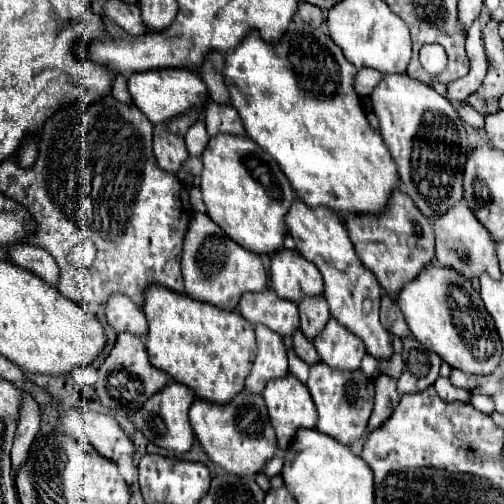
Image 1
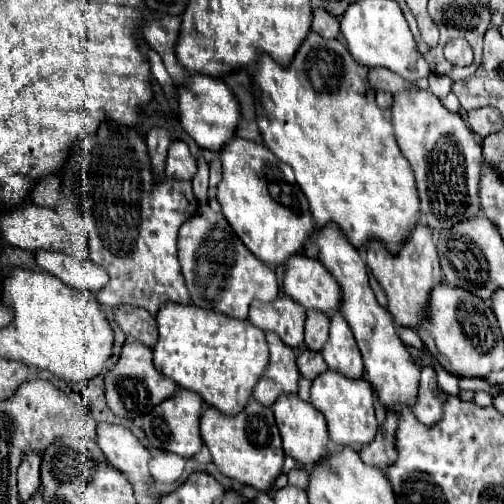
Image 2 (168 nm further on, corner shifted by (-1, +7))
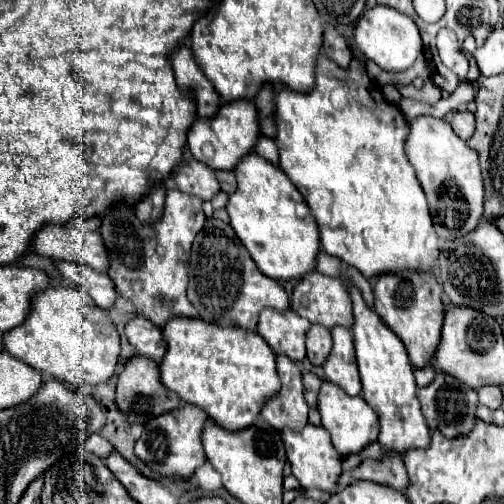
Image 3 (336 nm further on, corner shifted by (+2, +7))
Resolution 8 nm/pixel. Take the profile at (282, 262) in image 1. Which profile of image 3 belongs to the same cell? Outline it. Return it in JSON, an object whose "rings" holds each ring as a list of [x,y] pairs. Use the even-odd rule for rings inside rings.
{"rings":[[[309,272],[305,278],[301,278],[293,290],[291,296],[291,308],[307,318],[313,324],[323,324],[325,328],[333,328],[333,326],[345,326],[351,328],[353,326],[353,314],[351,314],[351,296],[347,290],[347,284],[341,278],[331,278],[331,276],[323,276],[319,272]]]}

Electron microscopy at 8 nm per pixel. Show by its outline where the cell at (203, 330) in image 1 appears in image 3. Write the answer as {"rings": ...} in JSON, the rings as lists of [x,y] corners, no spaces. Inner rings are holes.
{"rings":[[[175,318],[163,328],[167,354],[161,362],[161,382],[183,402],[197,404],[225,430],[253,426],[265,398],[281,390],[275,354],[257,332],[223,328],[199,318]]]}

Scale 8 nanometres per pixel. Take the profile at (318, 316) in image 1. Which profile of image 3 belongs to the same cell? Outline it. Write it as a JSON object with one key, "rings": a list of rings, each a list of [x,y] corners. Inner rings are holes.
{"rings":[[[313,324],[307,332],[307,360],[313,366],[323,366],[331,354],[331,332],[321,324]]]}

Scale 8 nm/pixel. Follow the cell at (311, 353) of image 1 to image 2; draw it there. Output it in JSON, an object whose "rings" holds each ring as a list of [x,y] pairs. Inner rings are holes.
{"rings":[[[306,348],[298,356],[298,368],[300,368],[300,374],[302,376],[306,376],[308,380],[312,380],[320,372],[324,372],[328,366],[324,364],[324,358],[322,358],[320,352],[312,352],[312,350]]]}

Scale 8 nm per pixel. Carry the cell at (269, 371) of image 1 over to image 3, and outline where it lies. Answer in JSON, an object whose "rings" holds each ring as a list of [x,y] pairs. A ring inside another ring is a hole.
{"rings":[[[277,356],[277,372],[283,382],[281,392],[263,406],[261,416],[279,432],[301,430],[307,424],[309,406],[303,398],[301,370],[287,356]]]}

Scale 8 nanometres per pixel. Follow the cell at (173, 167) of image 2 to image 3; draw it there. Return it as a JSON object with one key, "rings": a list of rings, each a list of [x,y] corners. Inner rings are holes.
{"rings":[[[193,158],[183,162],[171,178],[181,192],[193,194],[201,200],[213,200],[213,196],[217,196],[221,192],[215,172],[209,166],[197,162]]]}

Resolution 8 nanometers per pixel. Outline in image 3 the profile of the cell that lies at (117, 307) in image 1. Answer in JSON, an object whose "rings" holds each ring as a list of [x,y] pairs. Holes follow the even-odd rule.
{"rings":[[[137,316],[129,320],[125,326],[125,334],[131,342],[131,346],[145,358],[151,358],[155,362],[161,362],[165,356],[165,344],[163,344],[163,332],[153,322]]]}

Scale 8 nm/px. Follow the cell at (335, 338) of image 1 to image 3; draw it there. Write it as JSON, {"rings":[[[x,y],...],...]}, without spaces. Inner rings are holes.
{"rings":[[[335,326],[331,334],[333,334],[333,350],[327,362],[323,364],[323,372],[329,382],[343,388],[349,396],[359,396],[361,380],[359,380],[351,330],[343,326]]]}

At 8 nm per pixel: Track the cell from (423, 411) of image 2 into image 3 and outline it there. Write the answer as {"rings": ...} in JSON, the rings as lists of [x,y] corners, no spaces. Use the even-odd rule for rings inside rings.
{"rings":[[[437,374],[429,386],[419,390],[419,402],[427,426],[431,430],[443,430],[441,434],[447,438],[467,436],[473,430],[473,424],[479,420],[475,412],[479,406],[477,392],[461,384],[461,394],[437,394],[441,388],[453,388],[445,374]]]}

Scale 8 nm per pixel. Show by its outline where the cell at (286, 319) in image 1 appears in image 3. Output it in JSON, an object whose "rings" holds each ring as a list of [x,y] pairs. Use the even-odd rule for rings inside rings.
{"rings":[[[267,308],[261,312],[257,332],[277,356],[281,354],[297,362],[305,358],[305,334],[309,328],[311,322],[297,316],[293,310],[277,312]]]}

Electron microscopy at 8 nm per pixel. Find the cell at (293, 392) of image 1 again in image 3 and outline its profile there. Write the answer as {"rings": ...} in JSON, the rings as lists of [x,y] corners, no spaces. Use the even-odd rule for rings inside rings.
{"rings":[[[307,424],[301,432],[285,430],[281,436],[283,436],[283,442],[285,442],[287,458],[289,458],[291,468],[293,468],[293,476],[301,482],[301,486],[303,488],[313,486],[313,488],[319,488],[323,492],[333,494],[335,486],[339,482],[339,476],[341,476],[341,456],[333,448],[329,432],[323,426]]]}

